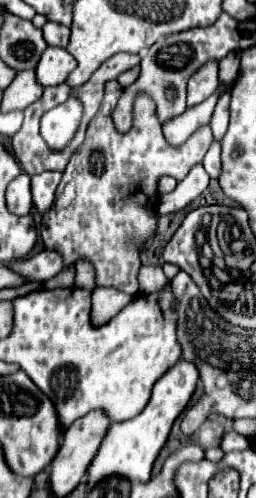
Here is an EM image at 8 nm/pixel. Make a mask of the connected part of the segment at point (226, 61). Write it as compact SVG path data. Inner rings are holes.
M233 53L229 57L223 57L223 63L219 63L219 83L225 87L233 85L233 79L237 79L237 71L239 71L239 53Z

